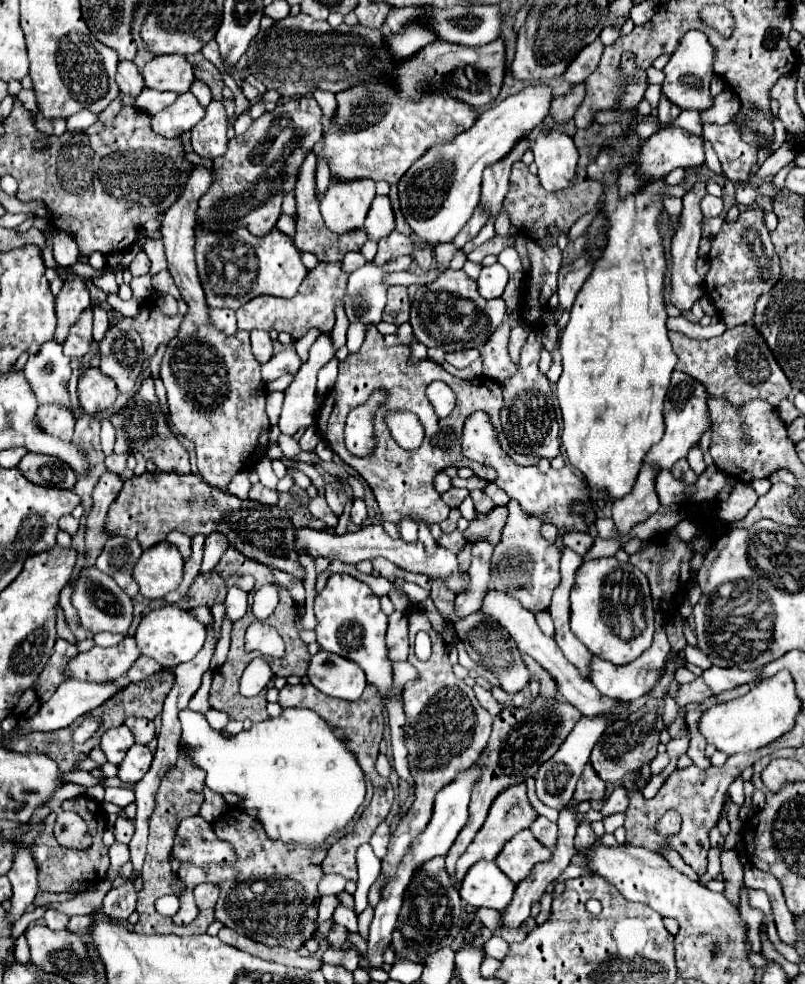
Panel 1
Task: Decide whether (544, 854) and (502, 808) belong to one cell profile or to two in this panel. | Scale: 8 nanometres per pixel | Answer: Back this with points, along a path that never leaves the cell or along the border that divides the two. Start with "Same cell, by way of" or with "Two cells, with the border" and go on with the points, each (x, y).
Two cells, with the border (495, 860), (498, 853), (502, 852), (502, 847), (504, 847), (506, 841), (509, 841), (518, 831), (530, 828)

